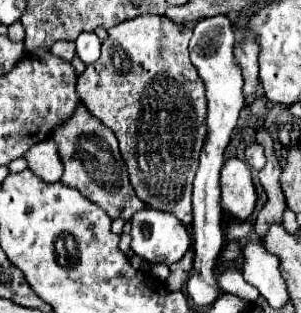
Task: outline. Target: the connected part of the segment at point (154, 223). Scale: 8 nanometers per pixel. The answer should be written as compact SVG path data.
M145 207L145 209L137 211L131 217L131 249L141 259L145 259L149 263L171 265L171 263L179 261L187 253L189 247L191 247L189 231L187 231L187 227L173 213L169 213L169 211L163 213L163 211Z

